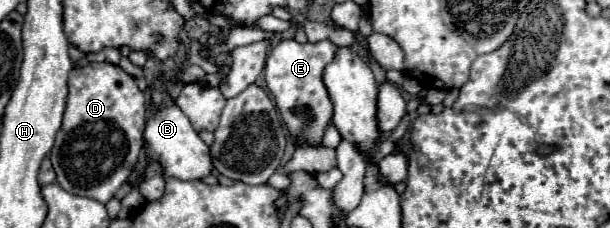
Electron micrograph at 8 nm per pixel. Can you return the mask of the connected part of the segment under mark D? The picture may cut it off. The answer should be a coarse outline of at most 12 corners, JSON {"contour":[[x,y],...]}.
{"contour":[[115,64],[69,74],[57,184],[107,204],[129,180],[145,94]]}

